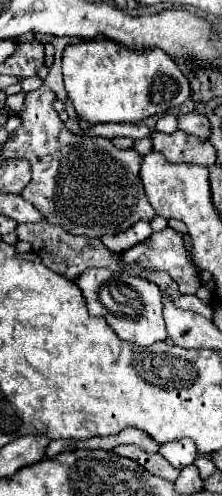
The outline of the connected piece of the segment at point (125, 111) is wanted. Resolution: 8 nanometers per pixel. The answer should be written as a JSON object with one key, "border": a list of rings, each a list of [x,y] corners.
{"border":[[[103,35],[71,43],[63,51],[67,99],[87,123],[139,123],[181,105],[189,95],[189,79],[163,49],[133,49]]]}

